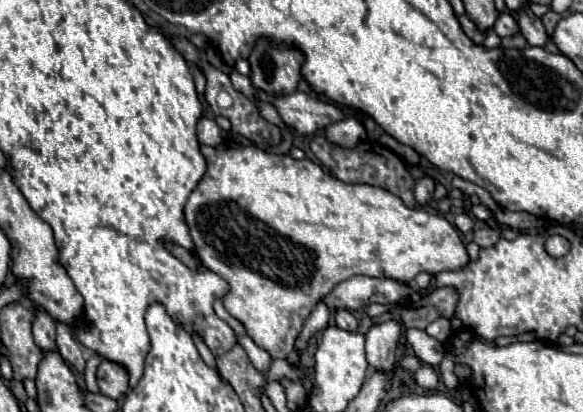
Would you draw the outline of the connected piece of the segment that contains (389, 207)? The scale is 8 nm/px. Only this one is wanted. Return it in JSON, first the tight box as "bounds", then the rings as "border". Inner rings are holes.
{"bounds":[166,140,468,358],"border":[[[226,140],[218,146],[200,146],[202,156],[206,158],[206,174],[202,176],[202,180],[198,182],[196,190],[192,190],[186,206],[184,206],[184,222],[190,228],[190,236],[194,242],[192,250],[186,250],[178,244],[170,244],[166,242],[166,248],[178,258],[182,260],[188,268],[198,270],[198,264],[204,266],[206,270],[222,276],[228,282],[228,292],[222,296],[224,308],[244,324],[248,336],[260,346],[264,348],[272,358],[286,358],[288,352],[294,350],[294,340],[302,328],[302,322],[308,318],[308,314],[314,310],[314,306],[320,302],[320,298],[324,298],[328,292],[332,292],[332,288],[342,282],[348,280],[356,274],[364,274],[364,276],[384,276],[384,278],[392,278],[398,282],[412,282],[416,274],[420,272],[444,272],[444,270],[460,270],[468,264],[468,254],[466,248],[458,236],[458,232],[454,230],[454,226],[437,213],[426,211],[423,208],[406,208],[402,204],[400,198],[396,198],[394,194],[388,194],[388,190],[384,188],[376,188],[376,186],[368,186],[368,184],[346,184],[340,182],[338,178],[334,178],[332,174],[324,172],[318,164],[314,164],[310,158],[302,158],[302,160],[294,160],[288,154],[272,154],[272,152],[264,152],[256,146],[242,146],[236,144],[232,140]]]}

